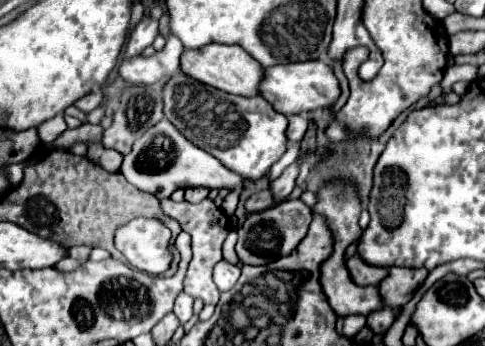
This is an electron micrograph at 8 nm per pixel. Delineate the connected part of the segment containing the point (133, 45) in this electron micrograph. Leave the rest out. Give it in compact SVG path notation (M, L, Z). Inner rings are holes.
M143 17L139 21L139 25L133 29L127 47L125 47L125 59L133 59L137 55L143 53L143 49L147 49L149 45L153 45L157 37L157 21L151 21L149 17Z

